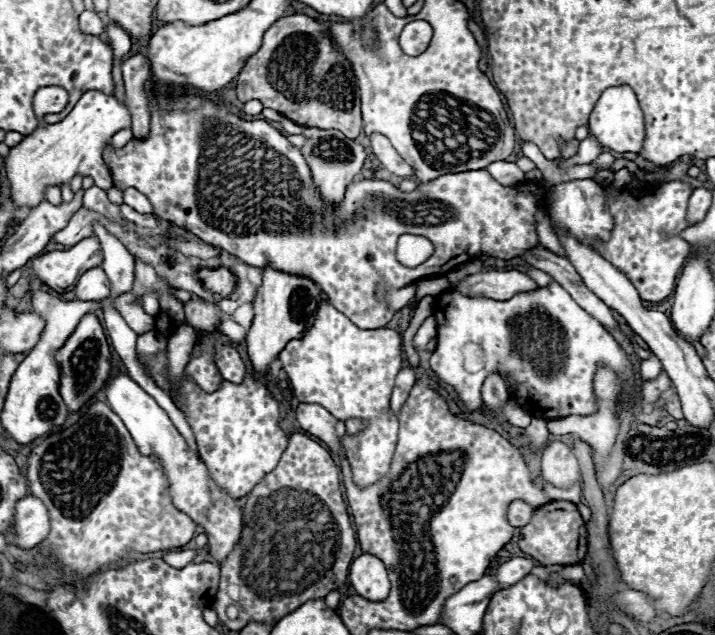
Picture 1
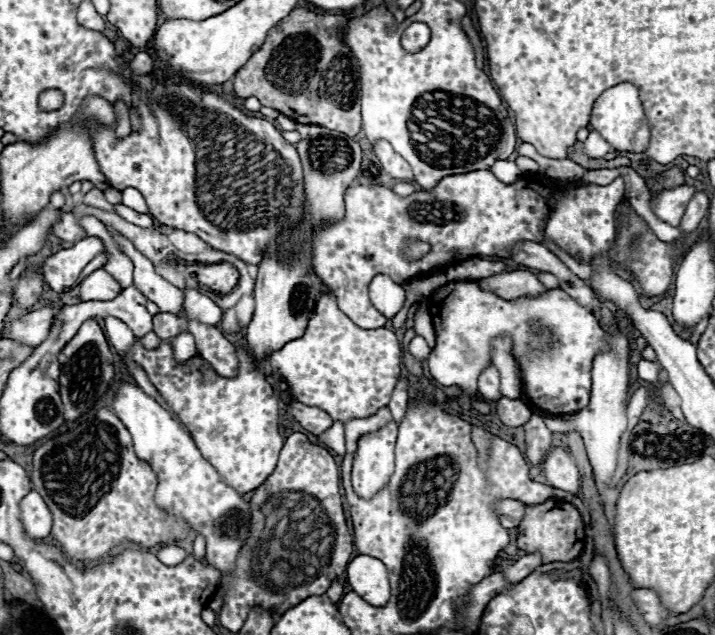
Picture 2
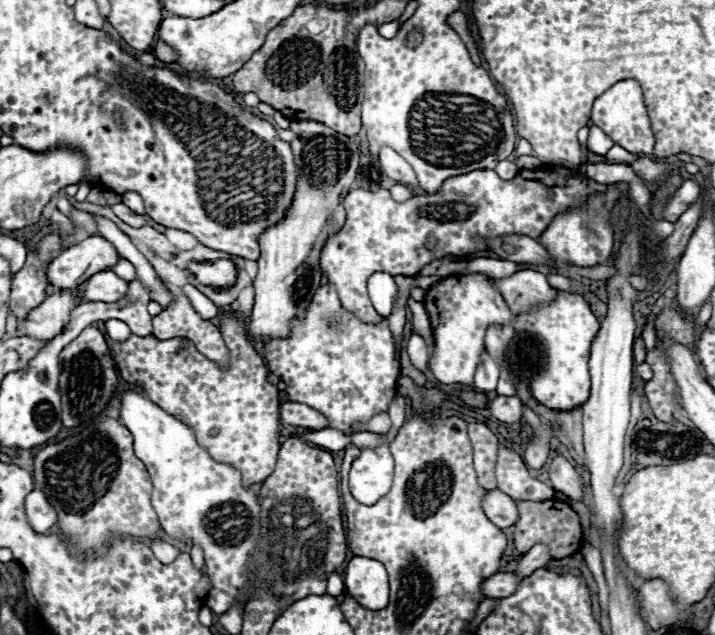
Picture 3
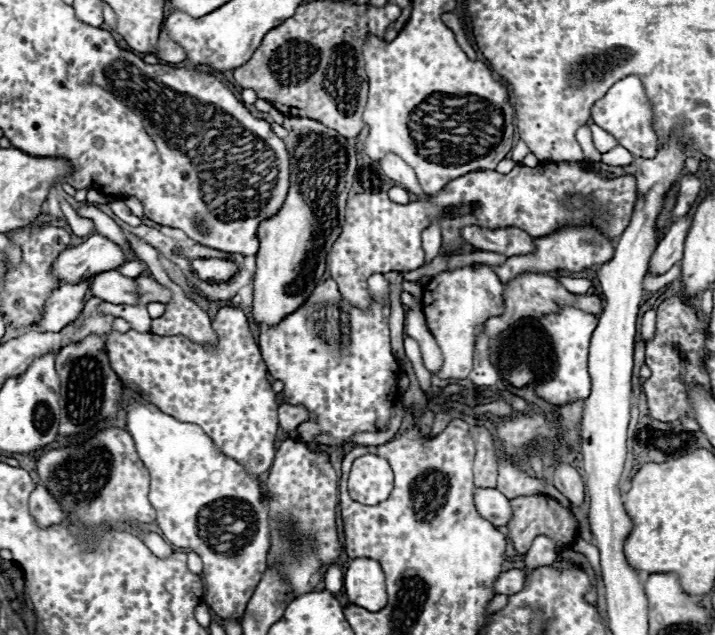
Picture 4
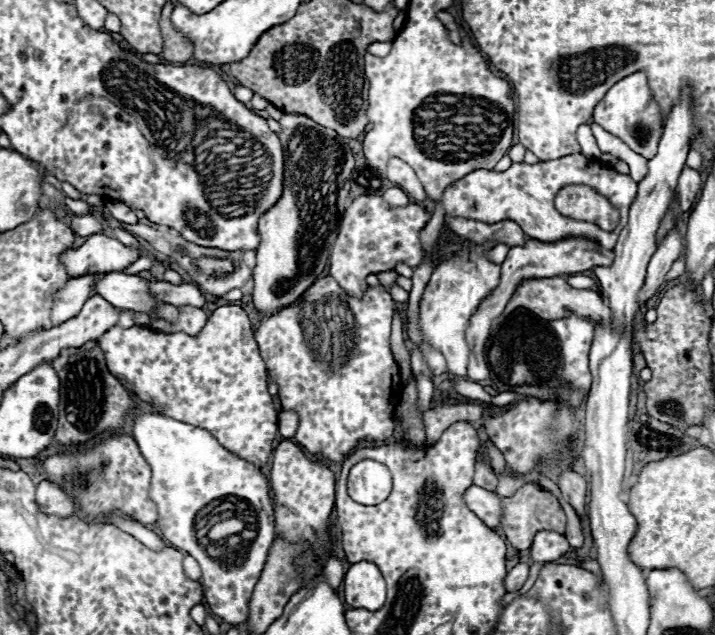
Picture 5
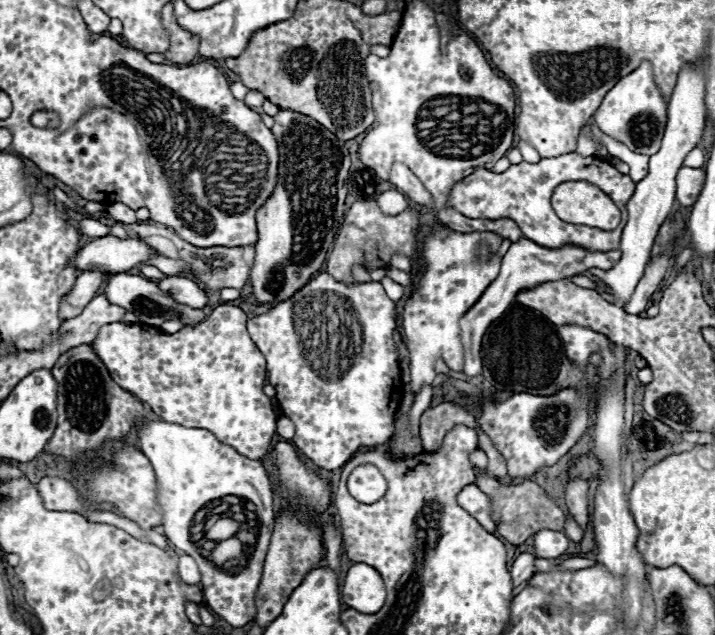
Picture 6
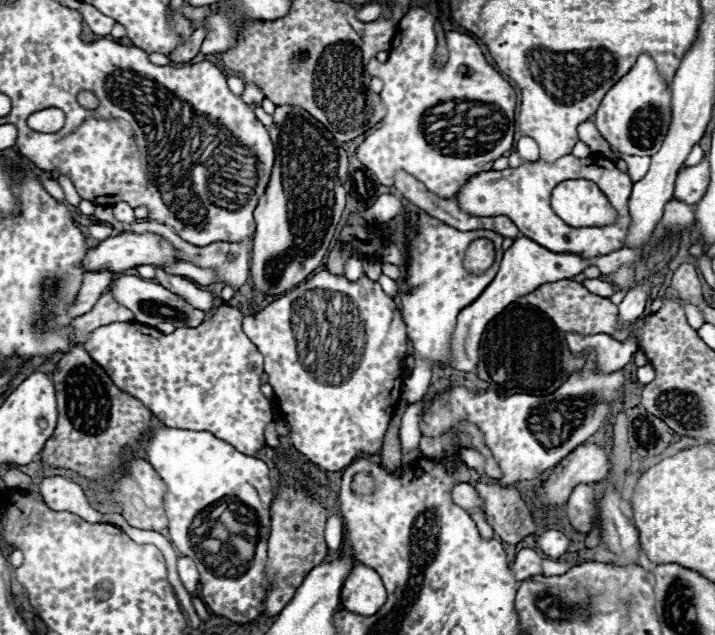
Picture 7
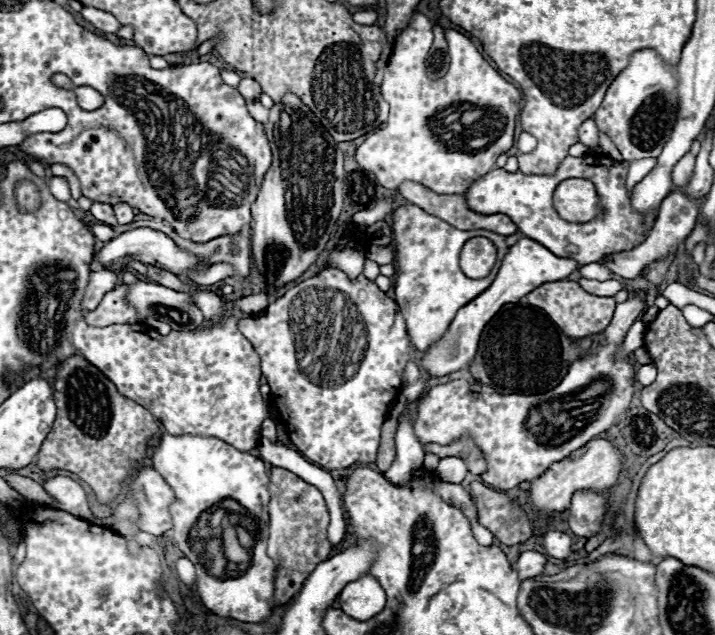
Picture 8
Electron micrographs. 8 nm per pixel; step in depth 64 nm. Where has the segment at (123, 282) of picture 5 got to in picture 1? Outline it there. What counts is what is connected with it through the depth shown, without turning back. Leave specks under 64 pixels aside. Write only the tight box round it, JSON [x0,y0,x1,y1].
[74,266,110,302]

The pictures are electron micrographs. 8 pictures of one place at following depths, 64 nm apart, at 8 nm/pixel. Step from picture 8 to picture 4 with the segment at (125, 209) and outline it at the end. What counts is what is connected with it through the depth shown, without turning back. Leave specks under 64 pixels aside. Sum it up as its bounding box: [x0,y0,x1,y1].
[110,200,142,226]

